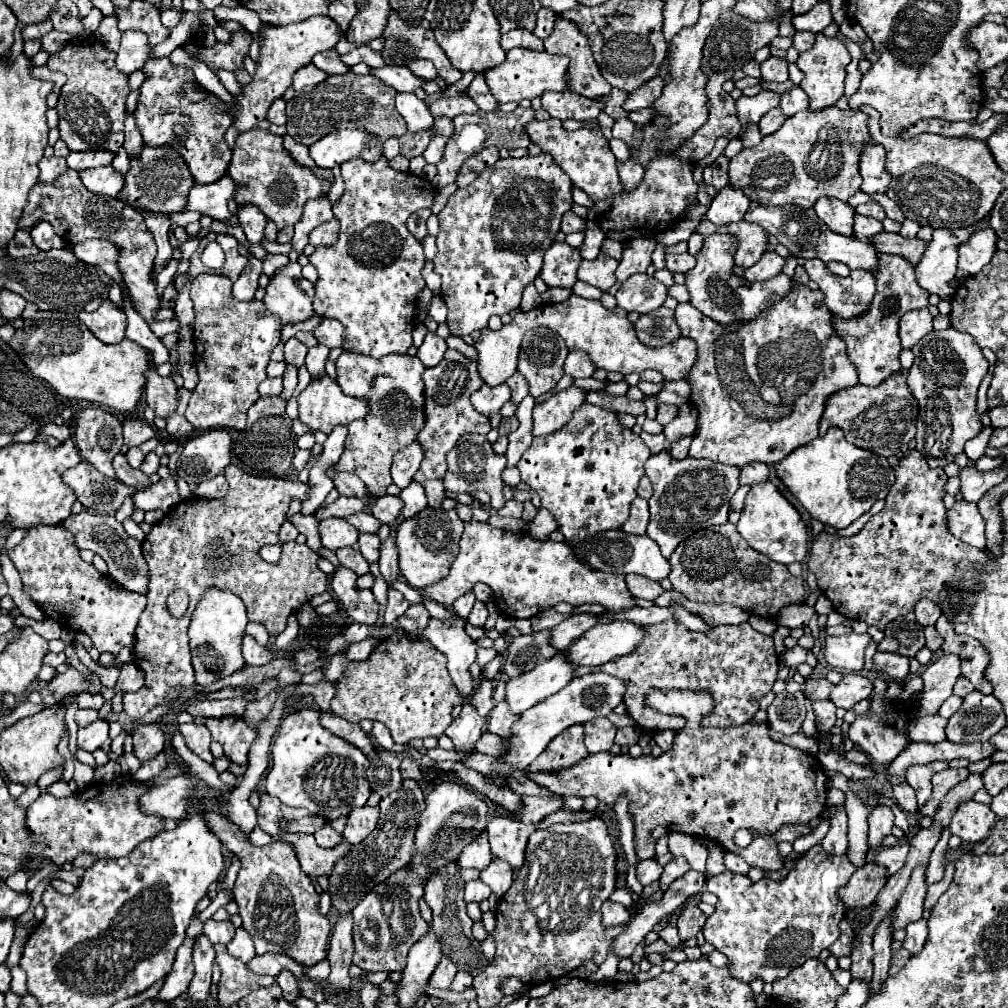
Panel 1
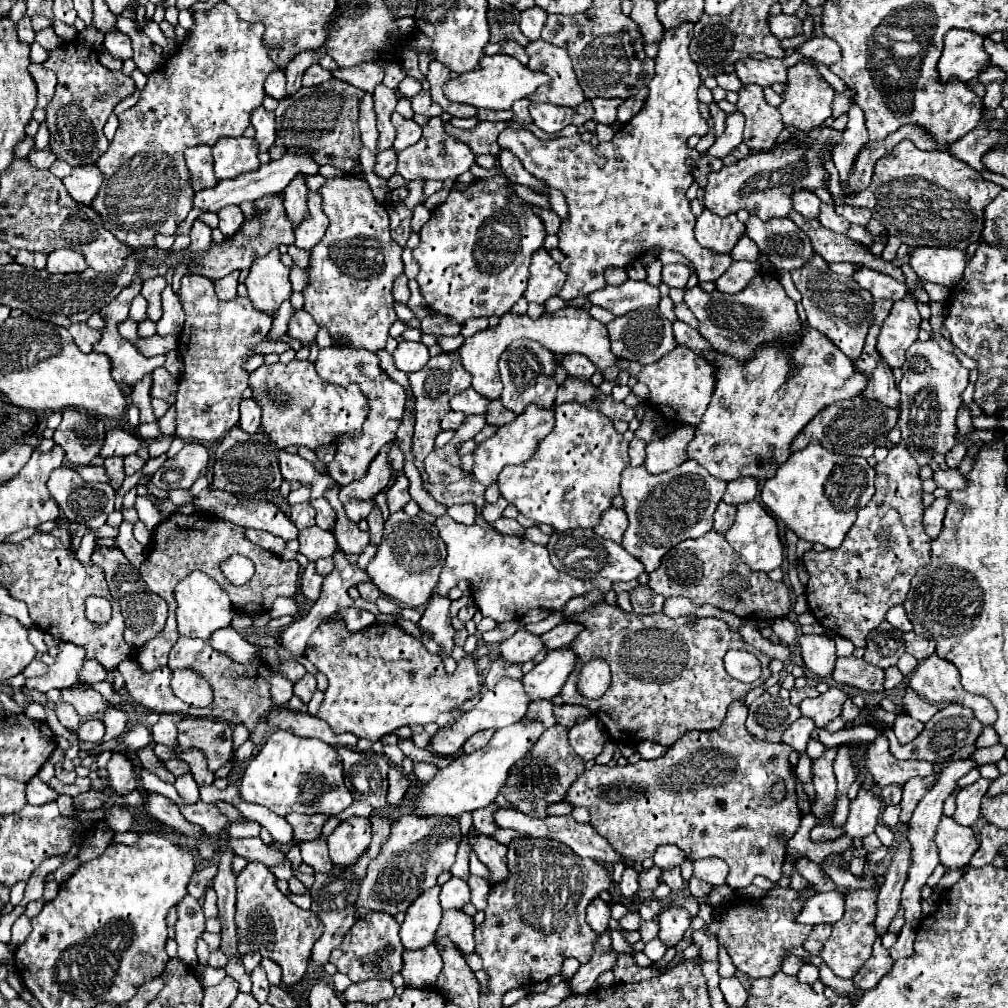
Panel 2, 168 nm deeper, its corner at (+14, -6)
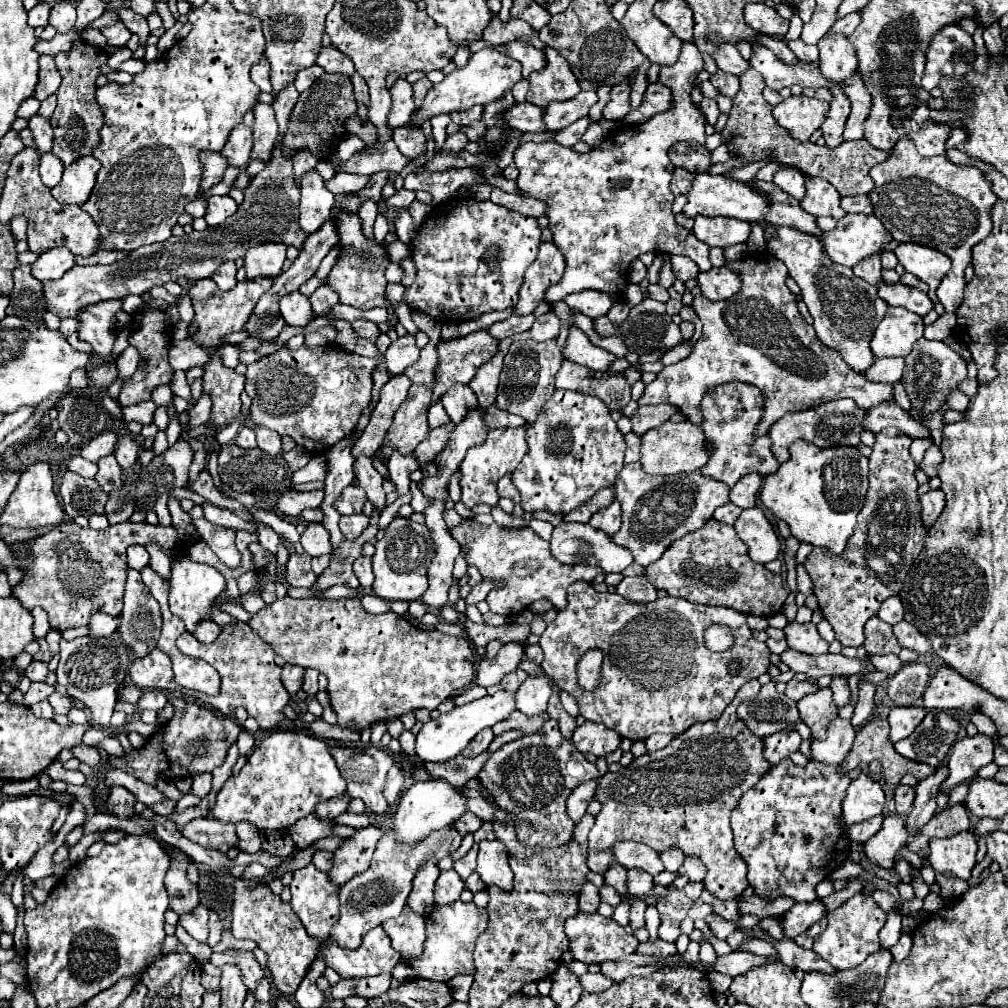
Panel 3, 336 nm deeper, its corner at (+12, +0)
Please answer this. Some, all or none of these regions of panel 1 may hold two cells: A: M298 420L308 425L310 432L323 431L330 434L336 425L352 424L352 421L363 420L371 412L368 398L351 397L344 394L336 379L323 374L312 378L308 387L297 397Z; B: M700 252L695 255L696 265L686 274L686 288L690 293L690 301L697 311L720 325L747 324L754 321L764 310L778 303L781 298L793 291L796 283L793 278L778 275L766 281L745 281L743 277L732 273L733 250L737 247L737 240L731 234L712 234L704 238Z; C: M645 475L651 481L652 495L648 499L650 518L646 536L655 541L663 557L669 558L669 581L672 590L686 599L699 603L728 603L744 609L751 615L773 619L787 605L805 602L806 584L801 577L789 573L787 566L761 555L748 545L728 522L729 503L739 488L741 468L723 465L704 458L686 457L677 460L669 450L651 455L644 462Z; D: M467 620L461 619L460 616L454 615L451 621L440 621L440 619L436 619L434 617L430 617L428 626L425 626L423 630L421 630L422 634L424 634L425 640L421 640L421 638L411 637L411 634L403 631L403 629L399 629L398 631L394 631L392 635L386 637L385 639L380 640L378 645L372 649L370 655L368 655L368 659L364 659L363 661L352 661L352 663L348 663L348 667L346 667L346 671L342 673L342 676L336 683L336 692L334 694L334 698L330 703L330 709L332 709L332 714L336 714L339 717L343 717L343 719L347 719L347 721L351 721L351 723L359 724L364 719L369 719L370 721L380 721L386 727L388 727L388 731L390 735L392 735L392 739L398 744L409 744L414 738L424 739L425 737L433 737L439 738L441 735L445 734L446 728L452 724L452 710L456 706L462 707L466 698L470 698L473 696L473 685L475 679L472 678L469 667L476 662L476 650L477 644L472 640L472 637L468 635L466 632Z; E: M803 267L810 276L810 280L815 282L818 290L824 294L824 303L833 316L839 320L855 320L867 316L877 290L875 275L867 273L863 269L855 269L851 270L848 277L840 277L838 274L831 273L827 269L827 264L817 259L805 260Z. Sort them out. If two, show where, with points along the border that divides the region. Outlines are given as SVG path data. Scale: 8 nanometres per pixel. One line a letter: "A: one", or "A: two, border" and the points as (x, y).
A: one
B: one
C: two, border (727, 522), (694, 531), (673, 550), (669, 558)
D: two, border (425, 639), (444, 656), (449, 676), (459, 692), (466, 697)
E: one

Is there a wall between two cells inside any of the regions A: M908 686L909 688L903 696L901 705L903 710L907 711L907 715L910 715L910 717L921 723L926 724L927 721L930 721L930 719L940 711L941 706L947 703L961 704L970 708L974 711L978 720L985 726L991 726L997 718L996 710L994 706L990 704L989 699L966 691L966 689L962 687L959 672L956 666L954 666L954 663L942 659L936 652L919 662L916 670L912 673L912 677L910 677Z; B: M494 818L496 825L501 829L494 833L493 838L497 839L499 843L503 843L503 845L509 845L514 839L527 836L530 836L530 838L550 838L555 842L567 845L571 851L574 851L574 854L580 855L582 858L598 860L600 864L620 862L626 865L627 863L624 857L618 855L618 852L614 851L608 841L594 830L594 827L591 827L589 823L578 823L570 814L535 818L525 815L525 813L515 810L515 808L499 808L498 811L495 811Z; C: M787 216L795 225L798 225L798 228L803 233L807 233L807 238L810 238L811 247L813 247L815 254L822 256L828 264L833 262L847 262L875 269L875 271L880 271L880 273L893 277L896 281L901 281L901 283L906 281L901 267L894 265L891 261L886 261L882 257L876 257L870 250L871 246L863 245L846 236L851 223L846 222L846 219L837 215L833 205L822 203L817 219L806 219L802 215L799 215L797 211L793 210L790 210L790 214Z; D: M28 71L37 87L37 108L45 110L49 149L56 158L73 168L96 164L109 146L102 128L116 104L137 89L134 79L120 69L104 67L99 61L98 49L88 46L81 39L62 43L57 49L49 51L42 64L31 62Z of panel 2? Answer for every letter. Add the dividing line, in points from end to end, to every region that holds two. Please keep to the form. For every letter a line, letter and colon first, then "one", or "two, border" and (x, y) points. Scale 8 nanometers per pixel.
A: two, border (909, 688), (927, 701), (940, 706)
B: two, border (501, 828), (515, 829), (527, 835)
C: two, border (816, 220), (827, 229), (845, 235)
D: two, border (40, 64), (50, 69), (56, 77), (53, 95), (45, 109)

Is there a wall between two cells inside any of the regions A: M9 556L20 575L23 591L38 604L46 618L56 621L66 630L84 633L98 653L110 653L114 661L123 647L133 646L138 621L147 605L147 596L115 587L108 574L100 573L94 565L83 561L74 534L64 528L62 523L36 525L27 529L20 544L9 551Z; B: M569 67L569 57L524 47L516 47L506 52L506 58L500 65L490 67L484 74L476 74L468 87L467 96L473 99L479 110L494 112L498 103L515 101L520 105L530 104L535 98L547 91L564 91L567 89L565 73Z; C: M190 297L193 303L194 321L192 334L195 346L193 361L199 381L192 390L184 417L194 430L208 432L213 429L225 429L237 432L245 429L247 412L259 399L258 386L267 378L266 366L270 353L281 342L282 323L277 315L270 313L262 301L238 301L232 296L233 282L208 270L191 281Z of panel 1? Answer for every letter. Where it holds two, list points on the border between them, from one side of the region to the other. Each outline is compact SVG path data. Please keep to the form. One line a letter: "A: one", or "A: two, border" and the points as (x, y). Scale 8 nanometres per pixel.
A: one
B: two, border (483, 74), (482, 76), (490, 94), (498, 102)
C: one

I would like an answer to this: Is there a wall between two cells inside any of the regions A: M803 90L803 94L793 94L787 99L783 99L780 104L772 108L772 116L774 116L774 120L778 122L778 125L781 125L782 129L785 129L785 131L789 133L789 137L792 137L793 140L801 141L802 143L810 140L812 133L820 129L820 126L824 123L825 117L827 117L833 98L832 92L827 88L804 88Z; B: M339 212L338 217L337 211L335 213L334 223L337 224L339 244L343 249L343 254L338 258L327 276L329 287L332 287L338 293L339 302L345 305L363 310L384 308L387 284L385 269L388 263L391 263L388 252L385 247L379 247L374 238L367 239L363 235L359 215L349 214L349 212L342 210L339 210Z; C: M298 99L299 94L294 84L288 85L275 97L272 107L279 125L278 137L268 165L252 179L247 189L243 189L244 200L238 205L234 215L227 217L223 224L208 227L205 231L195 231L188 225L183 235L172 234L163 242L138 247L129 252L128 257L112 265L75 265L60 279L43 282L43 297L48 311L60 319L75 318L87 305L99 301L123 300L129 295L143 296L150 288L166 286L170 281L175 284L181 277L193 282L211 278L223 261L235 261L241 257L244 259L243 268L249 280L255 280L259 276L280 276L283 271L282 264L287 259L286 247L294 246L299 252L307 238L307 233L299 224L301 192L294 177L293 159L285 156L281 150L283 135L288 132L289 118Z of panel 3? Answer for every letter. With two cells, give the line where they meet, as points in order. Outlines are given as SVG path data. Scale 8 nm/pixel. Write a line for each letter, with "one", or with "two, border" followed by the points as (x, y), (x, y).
A: two, border (802, 94), (818, 98), (829, 104)
B: one
C: two, border (287, 245), (283, 242), (274, 241), (253, 245), (243, 258)

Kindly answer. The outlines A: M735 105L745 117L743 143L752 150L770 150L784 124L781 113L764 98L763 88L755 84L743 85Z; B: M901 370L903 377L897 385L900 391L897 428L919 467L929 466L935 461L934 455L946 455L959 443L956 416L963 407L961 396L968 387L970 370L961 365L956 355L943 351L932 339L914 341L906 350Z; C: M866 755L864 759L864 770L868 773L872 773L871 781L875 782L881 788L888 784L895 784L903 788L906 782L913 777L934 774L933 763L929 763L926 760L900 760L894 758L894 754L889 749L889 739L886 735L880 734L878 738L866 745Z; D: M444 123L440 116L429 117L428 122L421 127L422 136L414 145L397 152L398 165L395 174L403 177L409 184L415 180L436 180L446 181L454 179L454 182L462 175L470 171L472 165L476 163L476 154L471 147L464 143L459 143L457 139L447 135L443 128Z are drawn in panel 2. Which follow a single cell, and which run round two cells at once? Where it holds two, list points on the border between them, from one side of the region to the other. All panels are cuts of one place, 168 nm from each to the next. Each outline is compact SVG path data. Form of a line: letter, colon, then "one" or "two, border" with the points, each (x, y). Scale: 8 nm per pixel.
A: one
B: one
C: one
D: one

